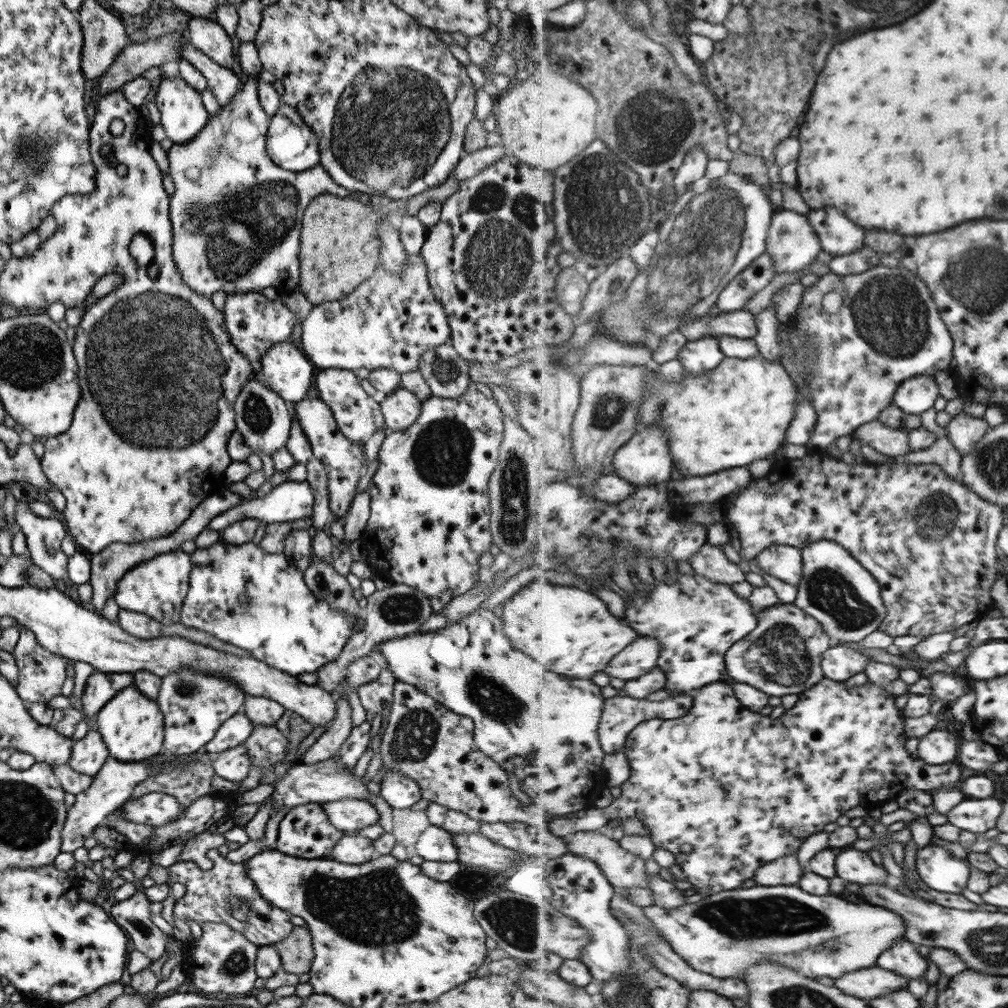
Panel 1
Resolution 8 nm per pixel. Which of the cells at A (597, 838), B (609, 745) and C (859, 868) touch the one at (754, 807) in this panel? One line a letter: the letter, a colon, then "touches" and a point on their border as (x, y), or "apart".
A: touches (584, 830)
B: touches (659, 718)
C: apart

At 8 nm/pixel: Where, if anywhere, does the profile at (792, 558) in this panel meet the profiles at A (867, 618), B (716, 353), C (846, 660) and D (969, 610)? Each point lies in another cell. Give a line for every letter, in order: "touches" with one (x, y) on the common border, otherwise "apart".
A: touches (803, 567)
B: apart
C: apart
D: touches (779, 544)

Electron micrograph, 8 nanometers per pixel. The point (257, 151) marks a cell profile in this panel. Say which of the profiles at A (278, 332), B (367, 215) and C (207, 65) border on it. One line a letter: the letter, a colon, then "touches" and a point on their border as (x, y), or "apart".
A: touches (242, 291)
B: touches (300, 225)
C: touches (232, 95)

